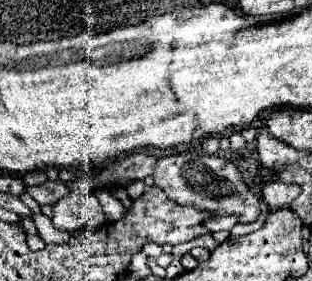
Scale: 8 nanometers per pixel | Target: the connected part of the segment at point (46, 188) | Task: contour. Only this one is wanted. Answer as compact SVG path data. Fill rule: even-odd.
M49 180L49 182L45 182L45 184L41 184L41 186L27 186L25 188L39 204L55 204L55 202L59 202L63 196L67 196L69 194L69 186L67 186L67 182L63 182L63 180Z

